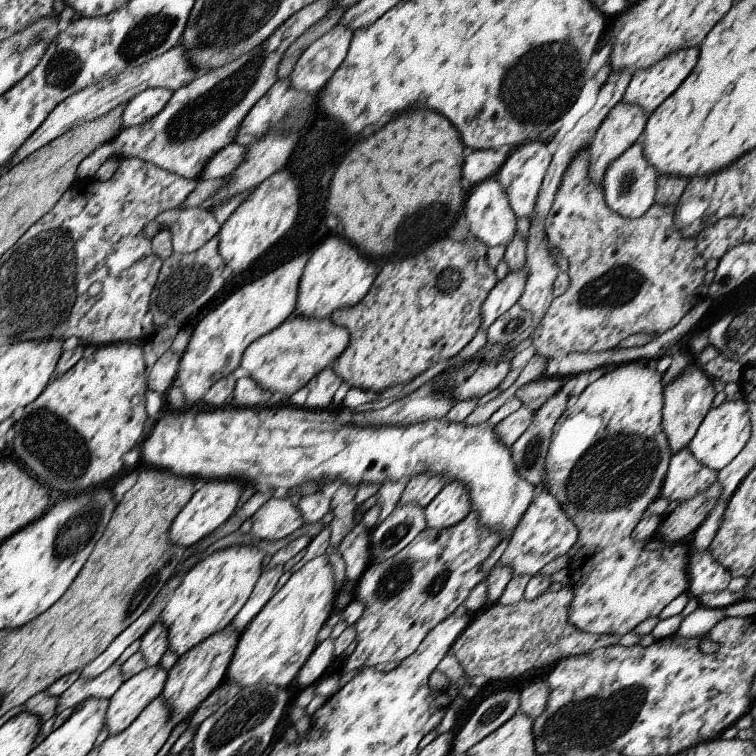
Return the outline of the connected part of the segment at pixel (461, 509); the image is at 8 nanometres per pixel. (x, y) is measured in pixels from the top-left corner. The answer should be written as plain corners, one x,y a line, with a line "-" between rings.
454,479
425,508
427,526
436,530
457,525
472,509
468,488

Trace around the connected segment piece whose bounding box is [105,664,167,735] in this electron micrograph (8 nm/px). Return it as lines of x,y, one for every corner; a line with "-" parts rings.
162,665
146,667
126,679
109,698
106,728
109,734
122,732
154,700
163,693
167,671

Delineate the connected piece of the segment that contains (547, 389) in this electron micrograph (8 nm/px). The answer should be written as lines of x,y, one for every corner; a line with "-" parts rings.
544,376
541,379
523,384
515,393
522,406
529,408
533,413
542,406
548,397
554,396
564,386
565,379
554,376

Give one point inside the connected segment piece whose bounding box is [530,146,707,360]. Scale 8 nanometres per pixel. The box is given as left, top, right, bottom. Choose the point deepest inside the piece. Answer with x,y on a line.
627,276

